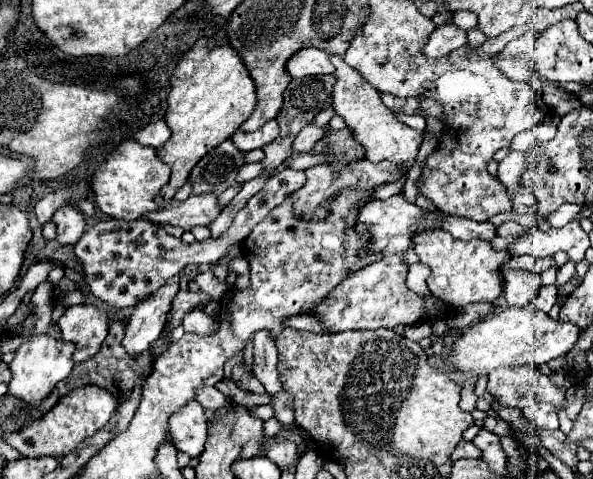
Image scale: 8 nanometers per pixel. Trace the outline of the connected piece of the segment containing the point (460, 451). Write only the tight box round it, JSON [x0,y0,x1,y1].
[452,440,482,462]

